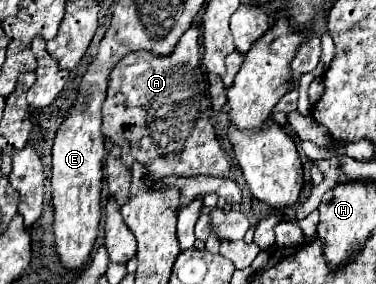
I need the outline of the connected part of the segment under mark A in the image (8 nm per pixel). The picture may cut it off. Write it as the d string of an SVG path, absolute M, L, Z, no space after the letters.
M191 26L181 40L177 42L175 50L167 56L155 56L149 50L137 50L137 52L129 52L121 58L121 62L117 62L117 66L113 68L111 76L109 76L109 88L107 88L107 98L103 102L103 134L107 138L111 138L117 146L121 146L123 154L121 160L123 164L131 166L133 162L141 162L143 166L147 166L151 178L165 178L165 176L199 176L199 174L209 174L209 176L229 176L229 162L227 156L223 154L217 136L215 136L215 128L209 122L209 92L207 92L207 72L201 66L201 34L197 26Z

